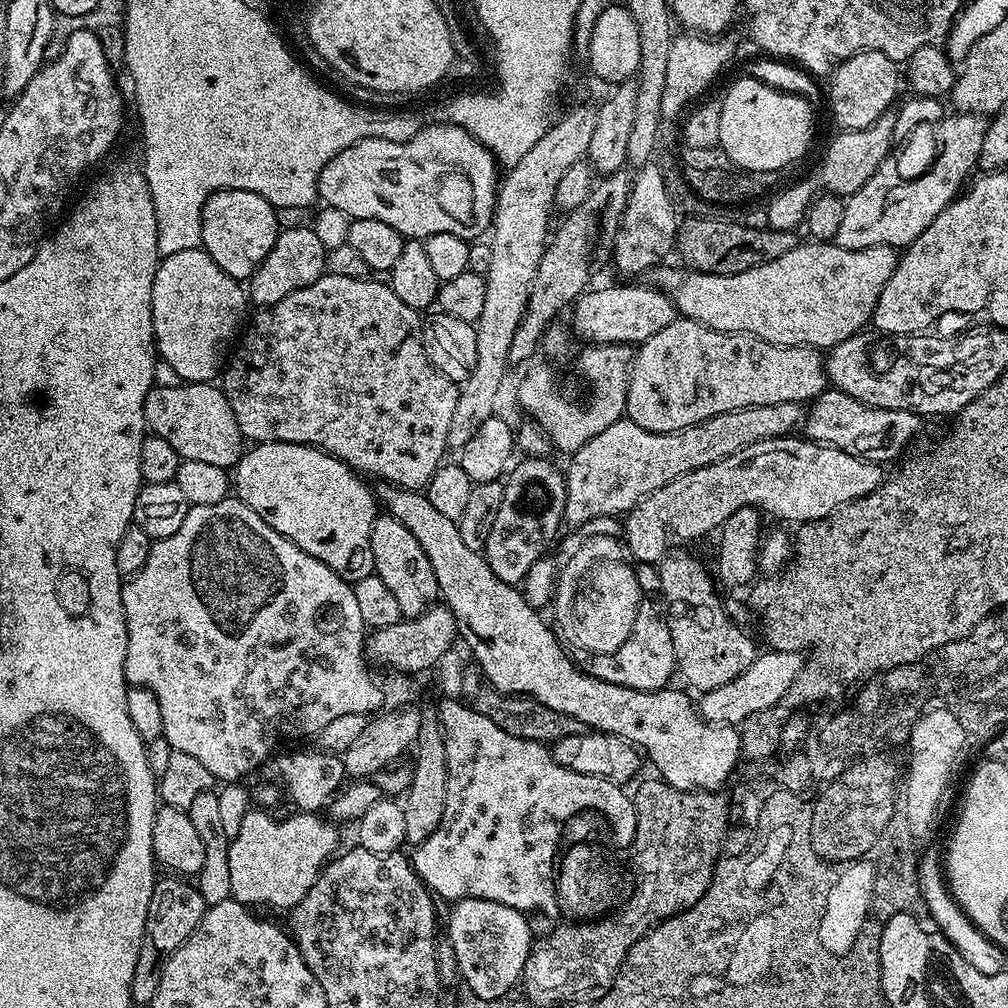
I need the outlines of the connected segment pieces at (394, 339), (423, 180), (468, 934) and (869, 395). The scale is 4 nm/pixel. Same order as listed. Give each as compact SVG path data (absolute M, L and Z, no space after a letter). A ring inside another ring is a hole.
M328 272L318 277L310 286L286 294L286 298L282 298L277 304L261 307L257 311L260 313L253 318L252 325L250 320L247 327L243 329L236 357L234 352L223 369L222 387L230 402L230 410L234 410L234 418L238 418L238 426L242 430L245 441L309 444L311 448L321 448L331 456L343 460L353 470L359 469L361 473L370 472L374 476L381 476L379 478L381 481L396 484L400 488L424 490L427 489L430 478L445 459L444 452L449 451L450 422L454 419L454 406L458 403L460 390L455 383L446 382L444 375L430 362L424 349L421 313L417 309L406 306L406 302L402 302L402 298L394 294L391 283L384 281L383 284L380 280L383 279L349 278Z
M429 123L427 126L421 128L418 134L414 134L414 138L403 140L403 142L394 142L386 138L362 138L358 142L354 142L354 146L346 146L346 150L342 150L337 156L330 158L330 162L326 162L326 166L318 178L318 186L316 187L319 199L321 201L324 199L323 203L329 208L342 210L352 220L378 218L378 222L386 222L386 226L394 226L394 230L398 230L405 238L411 238L413 240L423 241L425 238L434 234L458 234L458 238L469 242L483 237L491 229L492 217L496 215L496 196L498 193L496 167L498 167L498 161L492 155L491 150L481 140L476 140L472 137L465 128L460 127L458 124L439 123Z
M466 898L465 900L455 901L451 905L452 913L448 916L448 936L446 936L447 943L451 944L454 954L456 955L456 966L458 969L459 979L465 980L468 983L468 992L476 996L478 999L505 999L521 983L524 967L528 961L528 955L532 953L532 945L534 943L534 935L532 936L532 928L528 925L529 917L525 913L518 911L516 908L510 906L502 906L502 902L490 902L486 898Z
M861 330L856 335L846 338L845 341L838 342L826 352L826 371L831 387L838 392L850 394L850 398L854 398L863 404L869 404L875 408L892 408L895 412L915 412L921 418L927 416L944 416L947 412L951 414L959 414L966 405L974 398L978 398L978 394L982 394L987 390L999 376L1006 371L1006 364L1000 357L1000 348L996 345L996 340L990 333L984 332L981 336L960 336L957 340L943 340L940 336L928 336L932 334L913 334L910 336L889 336L885 333L875 330Z

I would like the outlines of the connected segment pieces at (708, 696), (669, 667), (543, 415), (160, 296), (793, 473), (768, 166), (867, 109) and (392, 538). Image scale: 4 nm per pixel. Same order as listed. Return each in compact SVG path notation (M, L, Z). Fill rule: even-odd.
M761 651L756 660L750 662L750 666L746 666L738 678L734 678L734 682L726 682L726 686L718 686L699 697L700 717L717 726L737 726L751 721L759 712L774 707L783 696L785 699L791 693L792 683L803 670L804 662L805 657L799 652Z
M648 602L641 603L630 638L626 638L626 642L622 642L622 646L616 652L605 656L592 656L589 661L589 664L586 664L586 671L608 684L625 684L631 688L641 688L651 692L669 687L671 680L668 679L671 678L672 672L674 676L677 667L667 615L661 609L659 612Z
M594 344L585 349L584 380L588 383L588 397L585 398L584 404L571 400L560 389L555 370L544 364L530 369L516 388L517 402L533 416L529 417L548 437L551 447L565 454L582 450L582 446L586 446L590 438L602 434L606 426L614 426L614 422L625 419L626 416L626 394L628 374L632 371L633 345Z
M203 247L164 256L156 268L152 287L152 332L156 335L156 350L163 363L170 365L181 381L194 384L215 381L225 367L228 343L237 339L245 323L244 300L246 304L245 285L230 278Z
M796 434L775 436L769 440L759 440L750 446L742 446L738 454L730 454L710 466L690 470L671 480L663 488L654 490L642 503L636 505L622 520L622 536L626 548L633 552L644 564L655 565L668 555L668 528L682 538L696 539L707 532L715 533L734 514L734 510L759 508L761 513L777 516L780 520L796 520L797 525L810 520L821 520L831 516L836 509L852 500L870 494L882 482L879 463L863 460L854 454L846 454L830 444L817 444L815 440L801 438Z
M743 79L734 81L722 96L719 147L737 166L753 174L776 172L807 150L812 140L813 105L803 96L780 92L756 79Z
M866 50L846 58L838 67L832 69L832 85L828 90L826 88L826 100L828 96L832 116L836 119L835 127L845 132L857 132L878 122L878 118L882 118L882 114L897 103L896 91L900 84L902 88L902 72L896 68L899 68L897 61L886 58L884 52Z
M387 514L377 515L370 534L370 546L374 550L375 575L380 576L394 598L398 598L401 617L420 616L437 603L440 591L438 578L434 578L434 566L430 558L426 558L426 550L418 546L418 538L414 538L414 534L410 534L410 530L406 530L398 518Z

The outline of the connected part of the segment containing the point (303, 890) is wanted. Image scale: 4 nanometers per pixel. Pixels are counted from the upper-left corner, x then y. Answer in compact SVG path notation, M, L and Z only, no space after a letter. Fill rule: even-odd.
M249 810L244 815L238 826L238 834L231 837L228 845L231 899L237 900L238 903L245 906L273 904L274 907L284 908L284 910L291 910L295 904L302 902L302 898L310 890L310 886L314 886L314 882L321 875L324 865L337 851L337 825L315 812L300 810L295 814L297 816L288 816L285 820L275 820L272 817L273 813L268 810Z

